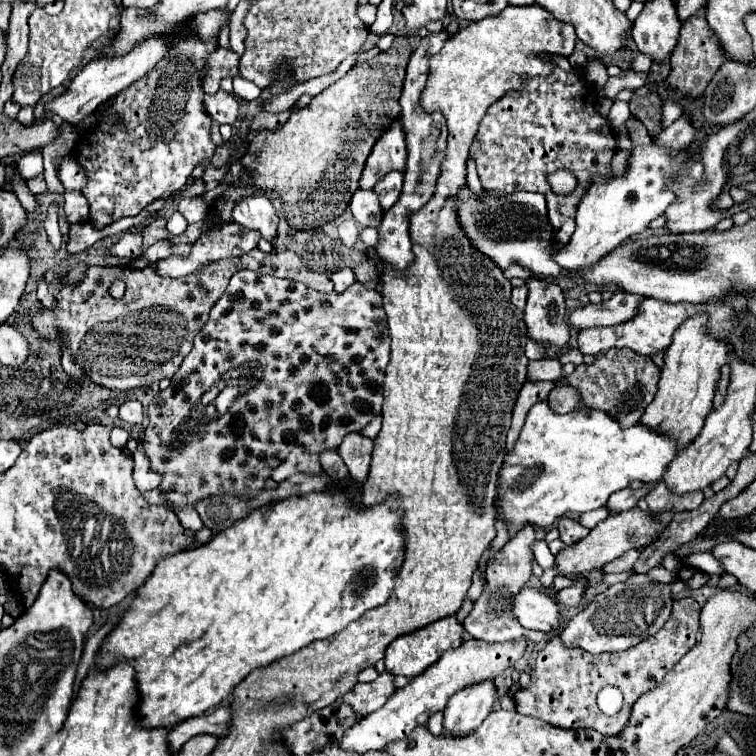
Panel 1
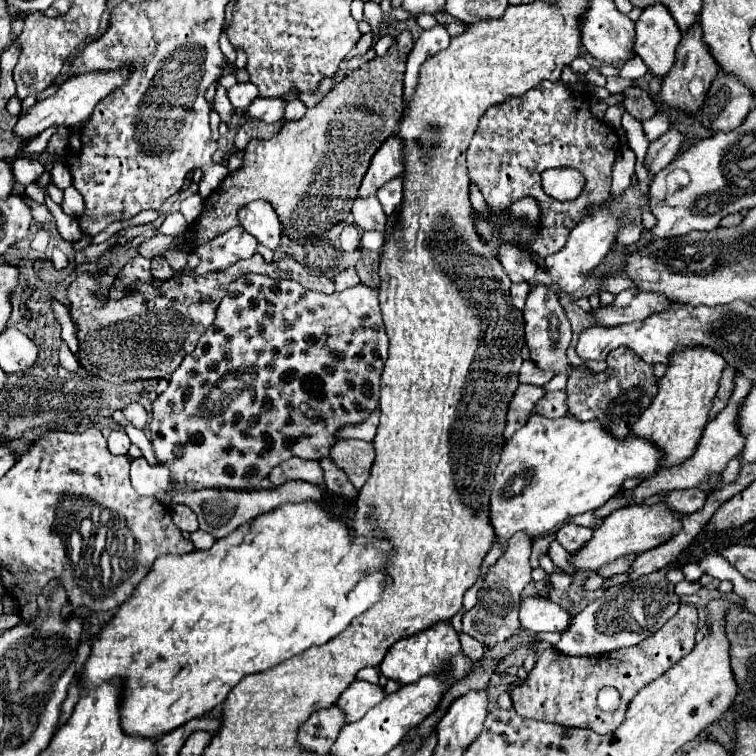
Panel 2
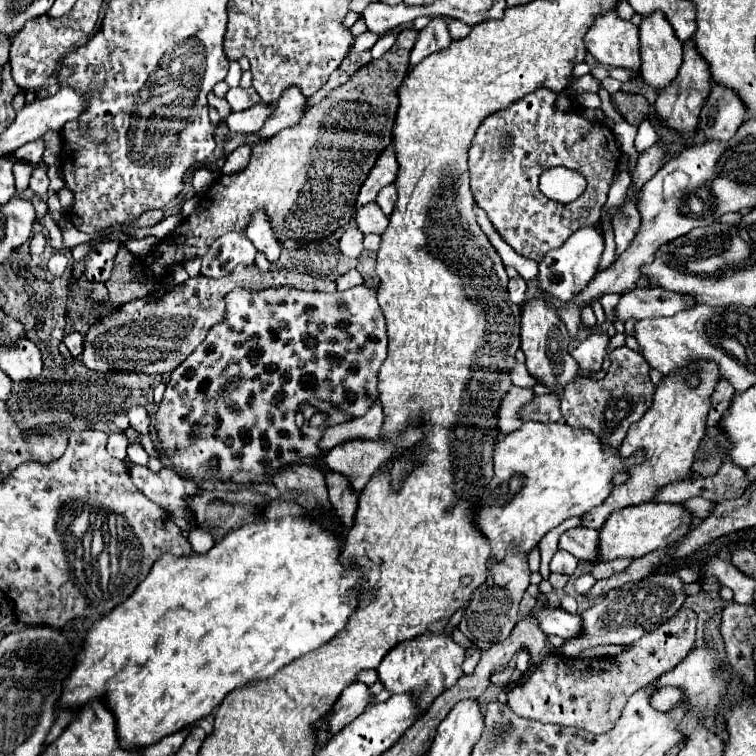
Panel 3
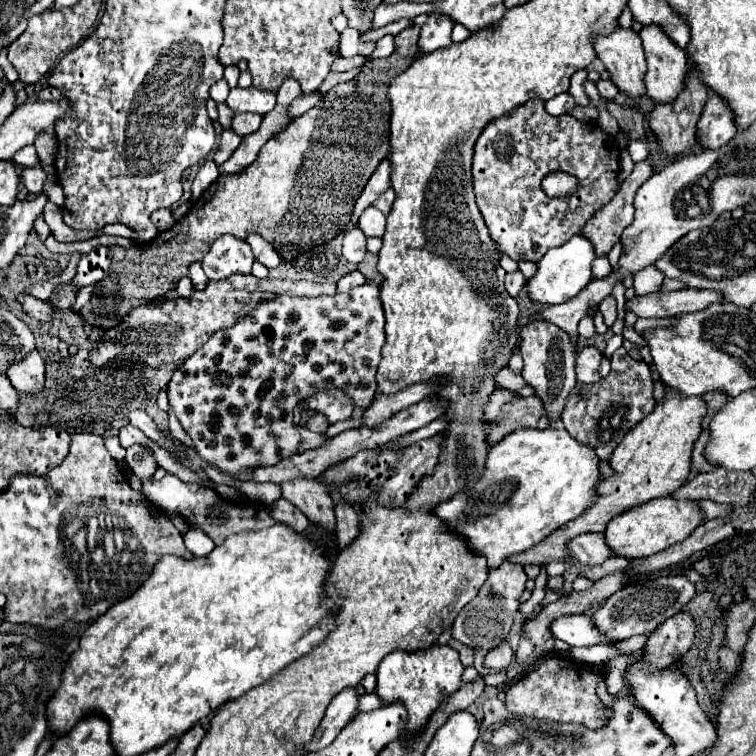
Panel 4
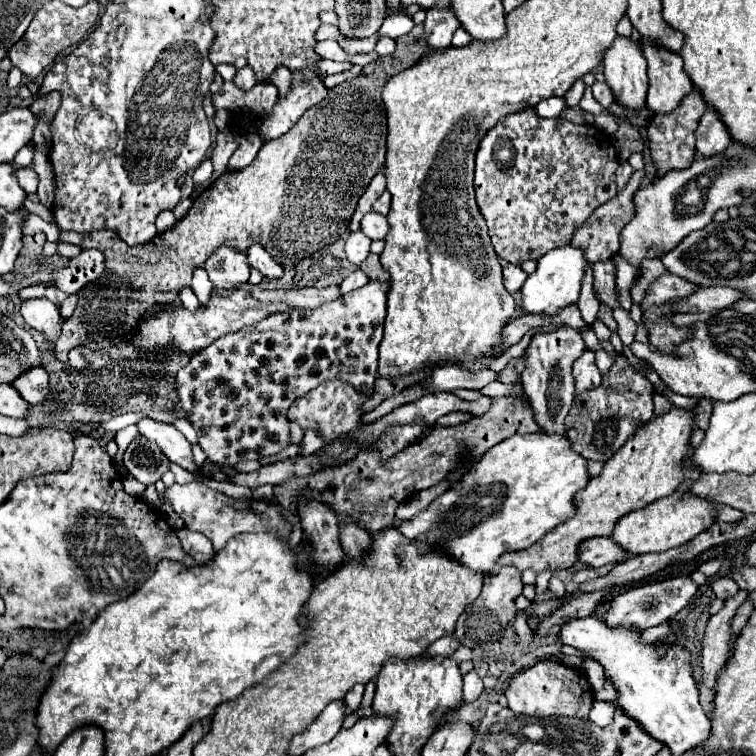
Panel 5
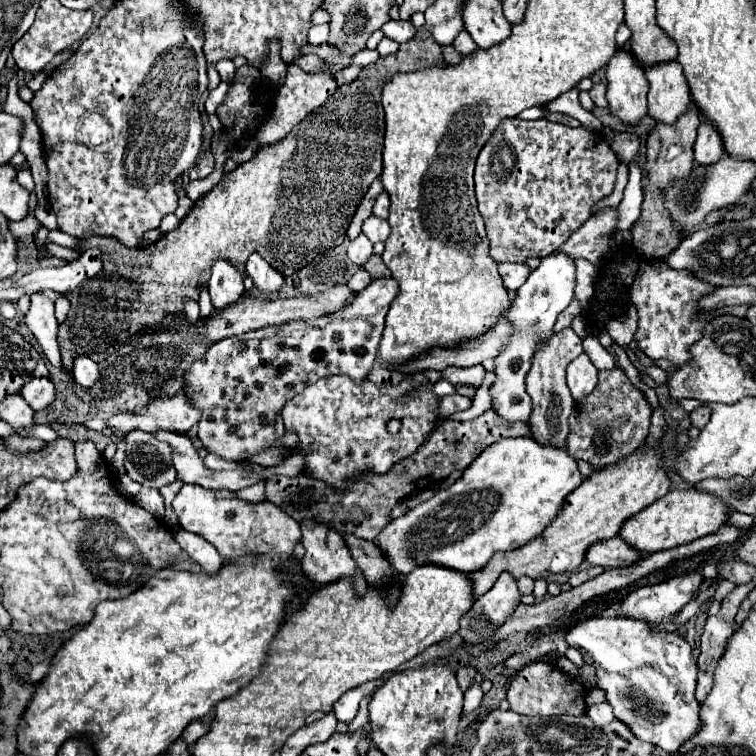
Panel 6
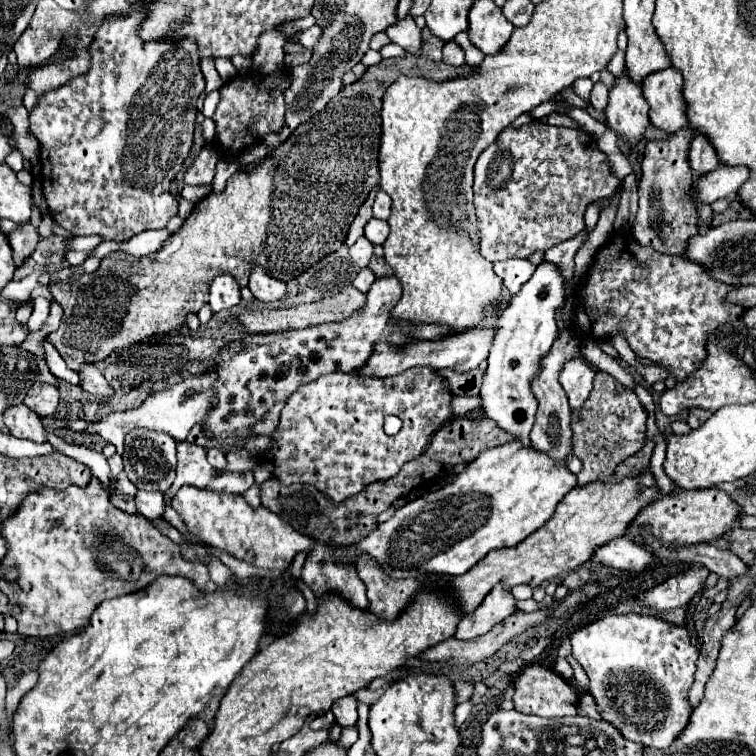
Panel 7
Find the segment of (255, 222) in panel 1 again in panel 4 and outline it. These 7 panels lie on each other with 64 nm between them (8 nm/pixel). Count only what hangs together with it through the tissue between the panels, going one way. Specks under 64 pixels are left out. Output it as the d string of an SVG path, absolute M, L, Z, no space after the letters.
M252 234L252 236L248 238L248 244L250 244L250 248L252 248L254 258L256 258L260 264L264 264L268 270L272 270L272 268L276 268L276 266L280 264L280 258L278 258L276 250L274 250L264 238L258 238L258 234Z

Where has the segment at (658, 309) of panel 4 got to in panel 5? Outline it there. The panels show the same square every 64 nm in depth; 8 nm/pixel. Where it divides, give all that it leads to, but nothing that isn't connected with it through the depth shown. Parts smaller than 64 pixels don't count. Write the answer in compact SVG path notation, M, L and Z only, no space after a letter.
M700 288L690 298L678 302L674 308L680 312L712 312L728 308L742 298L744 292L736 288Z

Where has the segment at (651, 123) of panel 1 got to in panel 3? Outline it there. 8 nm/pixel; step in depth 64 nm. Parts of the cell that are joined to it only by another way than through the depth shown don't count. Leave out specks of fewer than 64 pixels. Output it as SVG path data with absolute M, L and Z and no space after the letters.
M616 92L612 96L612 102L618 110L618 114L632 126L640 126L640 122L644 118L648 118L650 114L650 106L646 102L644 96L636 96L636 94L622 94L622 92Z

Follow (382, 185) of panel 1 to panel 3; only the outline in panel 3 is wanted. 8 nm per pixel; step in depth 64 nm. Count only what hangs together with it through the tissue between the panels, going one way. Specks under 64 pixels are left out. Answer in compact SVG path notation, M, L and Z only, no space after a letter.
M390 184L390 186L386 186L386 188L382 188L380 190L380 194L378 194L378 198L376 198L376 204L382 208L382 212L386 214L386 216L390 216L392 214L392 208L394 208L394 204L396 204L396 186L394 184Z

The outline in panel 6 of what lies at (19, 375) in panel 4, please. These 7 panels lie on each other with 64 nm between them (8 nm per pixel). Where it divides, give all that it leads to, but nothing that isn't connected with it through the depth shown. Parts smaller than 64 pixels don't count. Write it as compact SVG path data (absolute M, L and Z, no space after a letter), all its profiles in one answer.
M30 378L22 388L22 398L32 406L32 410L48 410L56 398L56 388L48 378Z

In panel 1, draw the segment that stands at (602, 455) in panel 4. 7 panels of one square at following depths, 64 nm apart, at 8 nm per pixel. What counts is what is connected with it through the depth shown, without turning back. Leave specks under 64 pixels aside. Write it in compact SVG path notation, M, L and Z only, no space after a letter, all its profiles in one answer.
M624 348L608 350L606 354L598 356L596 362L590 366L586 364L576 366L576 370L568 378L570 386L578 390L580 406L584 410L602 410L616 422L620 422L622 428L630 428L640 420L646 406L656 396L658 380L660 380L660 368L650 358L642 358Z

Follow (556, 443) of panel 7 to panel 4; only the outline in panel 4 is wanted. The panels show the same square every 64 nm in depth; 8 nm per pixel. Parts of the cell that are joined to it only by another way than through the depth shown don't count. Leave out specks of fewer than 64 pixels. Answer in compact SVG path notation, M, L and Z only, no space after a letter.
M536 320L530 322L526 330L522 330L522 340L520 340L520 354L524 358L522 378L526 380L528 386L534 388L534 394L542 400L542 406L550 420L560 420L566 398L576 386L576 372L574 372L576 352L578 346L572 344L570 334L558 330L558 326L550 326L548 322Z

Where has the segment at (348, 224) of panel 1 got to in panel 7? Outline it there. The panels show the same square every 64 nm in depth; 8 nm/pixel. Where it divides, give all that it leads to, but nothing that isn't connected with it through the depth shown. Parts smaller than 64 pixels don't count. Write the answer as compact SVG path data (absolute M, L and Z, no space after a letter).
M360 238L352 248L350 248L350 256L352 256L352 262L360 268L366 268L370 258L374 256L374 246L366 240L366 238Z

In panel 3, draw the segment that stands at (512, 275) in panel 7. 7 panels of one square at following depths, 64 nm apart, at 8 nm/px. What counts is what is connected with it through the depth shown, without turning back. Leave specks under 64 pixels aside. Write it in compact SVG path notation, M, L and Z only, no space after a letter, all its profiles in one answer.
M522 276L510 278L510 282L508 282L508 294L510 294L510 298L512 298L514 304L522 304L524 292L526 292L526 282L524 282L524 278L522 278Z

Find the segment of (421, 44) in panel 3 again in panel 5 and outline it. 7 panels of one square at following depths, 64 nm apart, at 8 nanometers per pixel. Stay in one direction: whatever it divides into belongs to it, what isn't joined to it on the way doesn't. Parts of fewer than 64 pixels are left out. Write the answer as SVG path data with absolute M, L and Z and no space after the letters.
M434 6L426 10L424 30L432 48L448 48L458 28L460 28L460 22L452 6Z

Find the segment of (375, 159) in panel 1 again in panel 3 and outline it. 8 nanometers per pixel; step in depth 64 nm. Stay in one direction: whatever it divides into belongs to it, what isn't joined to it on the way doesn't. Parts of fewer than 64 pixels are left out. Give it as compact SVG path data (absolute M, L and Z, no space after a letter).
M392 146L388 150L384 150L378 158L378 162L374 164L374 168L370 170L366 182L362 184L362 190L358 194L358 200L356 200L356 206L364 206L368 202L374 202L378 192L392 184L394 178L396 178L396 170L398 170L398 162L394 158L394 152L392 152Z

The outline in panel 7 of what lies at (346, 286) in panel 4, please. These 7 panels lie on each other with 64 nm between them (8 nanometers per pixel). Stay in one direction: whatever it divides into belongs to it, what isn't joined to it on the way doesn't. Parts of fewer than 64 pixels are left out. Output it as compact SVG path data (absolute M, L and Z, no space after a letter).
M364 268L364 270L362 270L358 276L356 276L354 286L356 286L360 292L368 292L374 280L376 280L376 276L372 274L372 270L370 270L370 268Z

